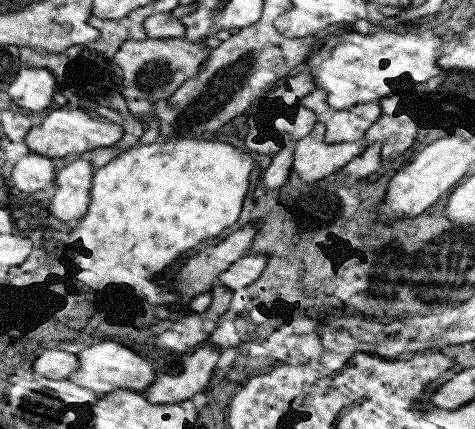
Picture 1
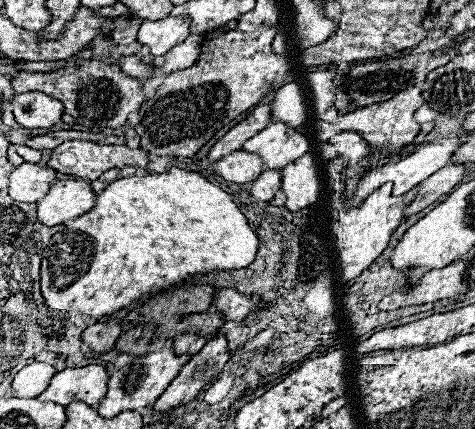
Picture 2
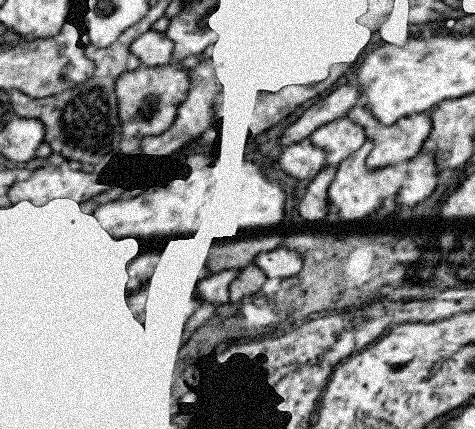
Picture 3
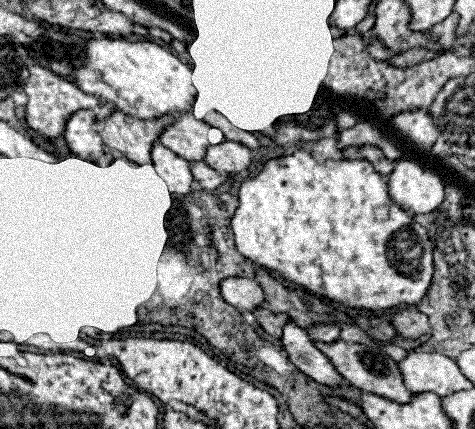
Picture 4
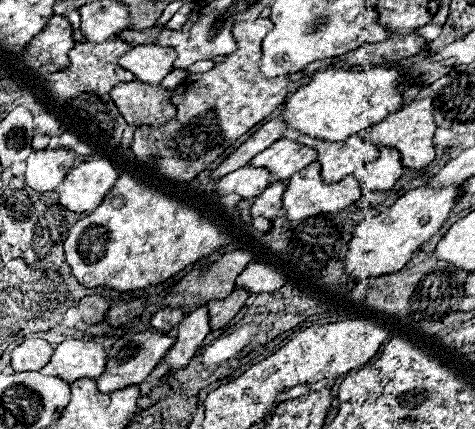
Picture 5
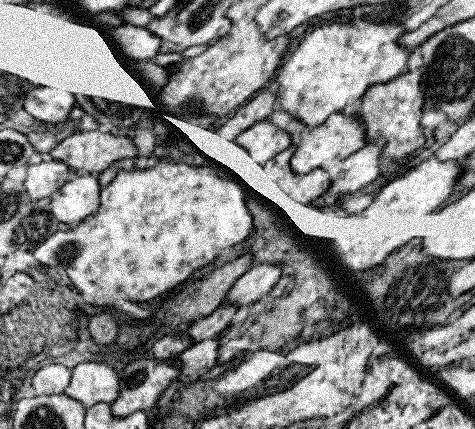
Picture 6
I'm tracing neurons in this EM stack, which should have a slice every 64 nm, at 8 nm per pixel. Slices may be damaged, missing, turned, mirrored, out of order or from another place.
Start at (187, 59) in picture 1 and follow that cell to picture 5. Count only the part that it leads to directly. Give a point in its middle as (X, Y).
(141, 104)

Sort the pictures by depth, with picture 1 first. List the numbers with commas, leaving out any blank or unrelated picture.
1, 3, 6, 5, 4, 2

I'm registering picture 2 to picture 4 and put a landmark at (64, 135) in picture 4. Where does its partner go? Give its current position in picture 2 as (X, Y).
(374, 152)

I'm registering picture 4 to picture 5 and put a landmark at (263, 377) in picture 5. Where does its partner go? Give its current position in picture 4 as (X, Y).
(227, 385)

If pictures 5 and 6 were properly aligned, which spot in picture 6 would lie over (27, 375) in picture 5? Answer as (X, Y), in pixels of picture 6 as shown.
(46, 402)

